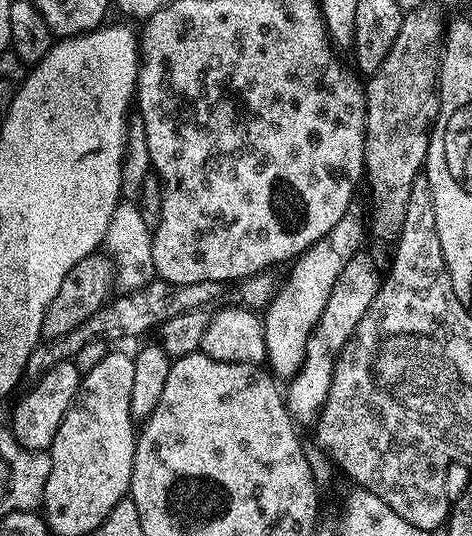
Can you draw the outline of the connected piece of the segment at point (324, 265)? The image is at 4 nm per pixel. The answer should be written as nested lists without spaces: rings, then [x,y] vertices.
[[[349,211],[341,215],[341,220],[337,222],[337,227],[333,227],[333,231],[329,231],[297,258],[290,266],[292,269],[287,282],[278,286],[275,298],[262,314],[267,348],[266,364],[276,378],[291,379],[299,372],[306,357],[311,333],[321,319],[321,311],[325,311],[325,303],[329,303],[329,295],[337,283],[337,277],[353,254],[364,248],[365,217],[364,214],[362,217],[355,212]]]

